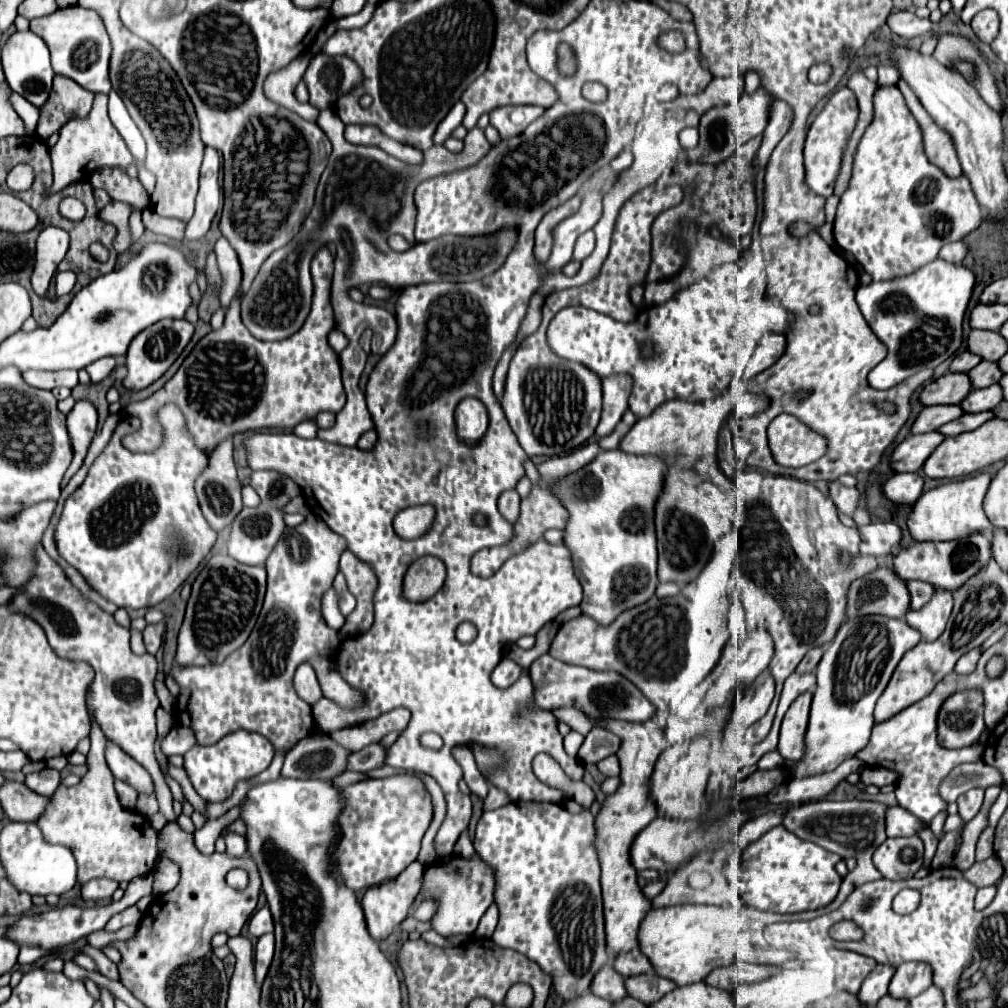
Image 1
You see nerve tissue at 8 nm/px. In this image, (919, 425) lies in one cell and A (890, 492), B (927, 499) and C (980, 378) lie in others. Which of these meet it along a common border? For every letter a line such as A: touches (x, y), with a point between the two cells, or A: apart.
A: apart
B: apart
C: apart

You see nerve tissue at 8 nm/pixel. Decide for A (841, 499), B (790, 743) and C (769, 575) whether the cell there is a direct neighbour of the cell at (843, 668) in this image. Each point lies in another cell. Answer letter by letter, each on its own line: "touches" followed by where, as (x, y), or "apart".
A: apart
B: touches (807, 725)
C: touches (835, 634)

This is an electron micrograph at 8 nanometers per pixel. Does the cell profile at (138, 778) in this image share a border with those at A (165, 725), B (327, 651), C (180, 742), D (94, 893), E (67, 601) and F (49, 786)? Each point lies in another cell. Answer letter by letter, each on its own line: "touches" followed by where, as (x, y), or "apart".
A: apart
B: apart
C: apart
D: apart
E: touches (135, 761)
F: apart

